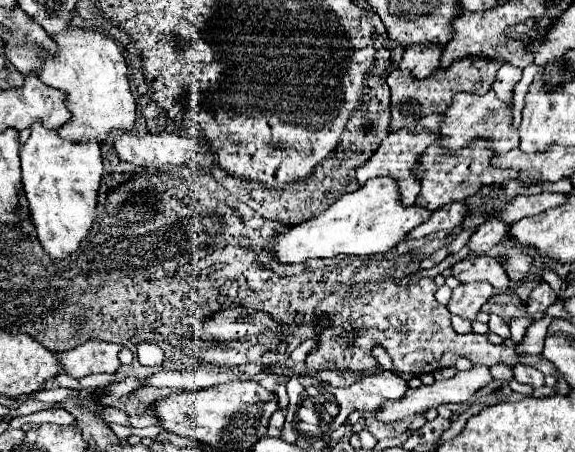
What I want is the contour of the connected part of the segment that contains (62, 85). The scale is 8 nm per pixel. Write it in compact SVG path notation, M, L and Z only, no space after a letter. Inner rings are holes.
M74 26L52 36L52 40L60 50L54 58L46 58L38 76L44 84L66 92L72 118L58 130L60 138L74 144L90 140L104 144L112 130L132 130L136 124L136 104L128 82L128 68L116 42L92 28L80 30Z

